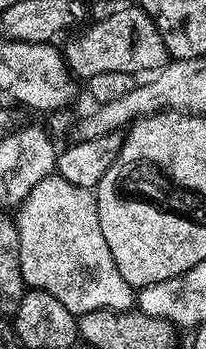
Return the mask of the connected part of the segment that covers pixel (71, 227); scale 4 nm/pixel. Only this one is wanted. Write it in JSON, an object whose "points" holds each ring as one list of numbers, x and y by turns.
{"points":[[51,175,33,187,16,212,20,271,29,288,48,291,76,315,126,311,135,304,135,290,120,275,100,231,98,198,91,190]]}

